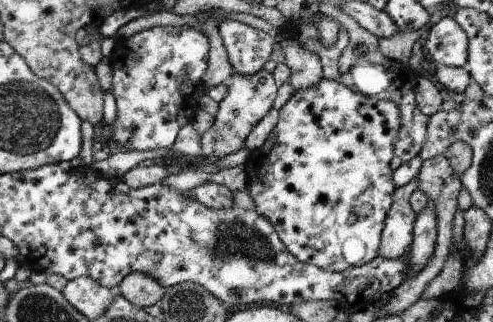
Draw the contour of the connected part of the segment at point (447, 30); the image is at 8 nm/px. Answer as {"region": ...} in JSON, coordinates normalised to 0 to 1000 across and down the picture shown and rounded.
{"region":[[[917,53],[890,62],[856,137],[866,183],[880,208],[947,208],[949,115]]]}

